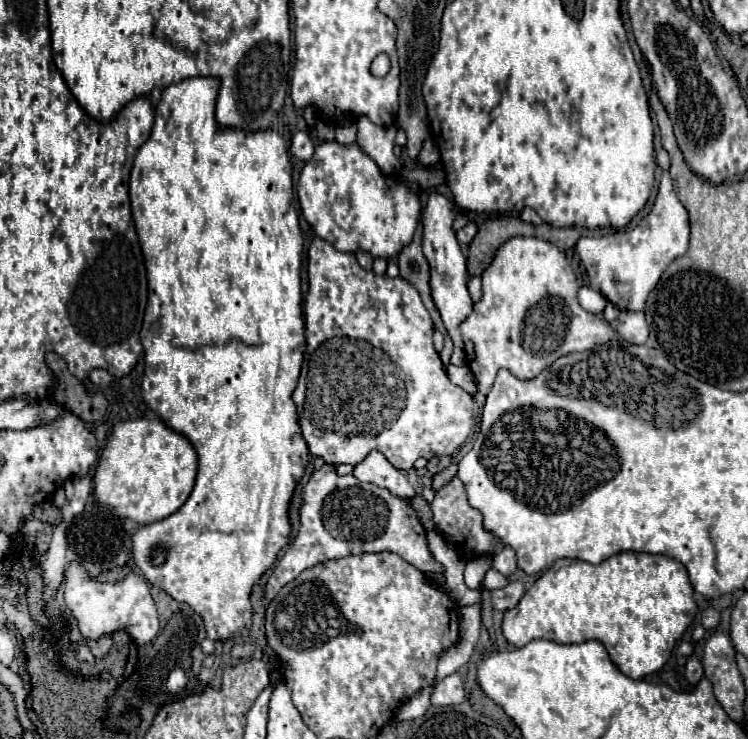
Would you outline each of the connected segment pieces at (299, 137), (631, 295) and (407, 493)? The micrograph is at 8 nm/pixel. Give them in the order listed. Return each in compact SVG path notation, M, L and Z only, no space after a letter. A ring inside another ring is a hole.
M297 131L297 133L293 135L291 151L293 151L293 155L295 155L297 159L301 159L301 161L309 161L309 159L313 157L313 153L315 153L315 143L313 143L313 139L309 137L307 131Z
M667 171L661 175L659 193L651 213L633 229L617 231L605 237L583 237L577 243L577 253L587 269L591 289L607 297L615 307L627 311L643 311L647 295L655 289L661 273L671 261L687 253L689 219L679 203Z
M371 451L361 463L355 465L353 475L363 483L373 483L377 487L389 489L393 495L411 499L415 495L403 471L395 469L379 451Z

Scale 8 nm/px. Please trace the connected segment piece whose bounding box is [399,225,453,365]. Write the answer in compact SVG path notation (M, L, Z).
M419 225L417 231L415 231L413 241L399 253L399 271L401 271L399 275L403 279L407 279L419 291L419 295L423 299L423 305L429 311L429 315L431 315L431 319L435 323L435 329L443 333L445 347L443 347L443 351L439 355L441 355L443 365L449 365L449 357L453 353L453 341L451 341L447 329L443 327L439 311L437 311L437 307L435 307L435 303L431 299L431 291L429 291L429 265L427 265L427 259L421 253L421 233L423 233L423 227Z

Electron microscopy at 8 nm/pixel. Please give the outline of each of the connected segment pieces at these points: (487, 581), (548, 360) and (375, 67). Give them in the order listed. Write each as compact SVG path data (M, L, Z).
M491 569L485 578L483 579L483 587L487 589L499 589L499 587L505 587L507 585L507 577L503 577L499 571L495 571L495 569Z
M515 237L499 247L491 267L481 277L483 299L461 323L465 363L475 375L479 393L487 395L499 369L509 369L517 379L531 381L559 357L591 351L613 339L605 319L585 311L577 301L577 277L553 243L539 237Z
M385 53L379 54L372 62L370 71L372 74L378 74L378 77L384 77L390 70L390 59Z

